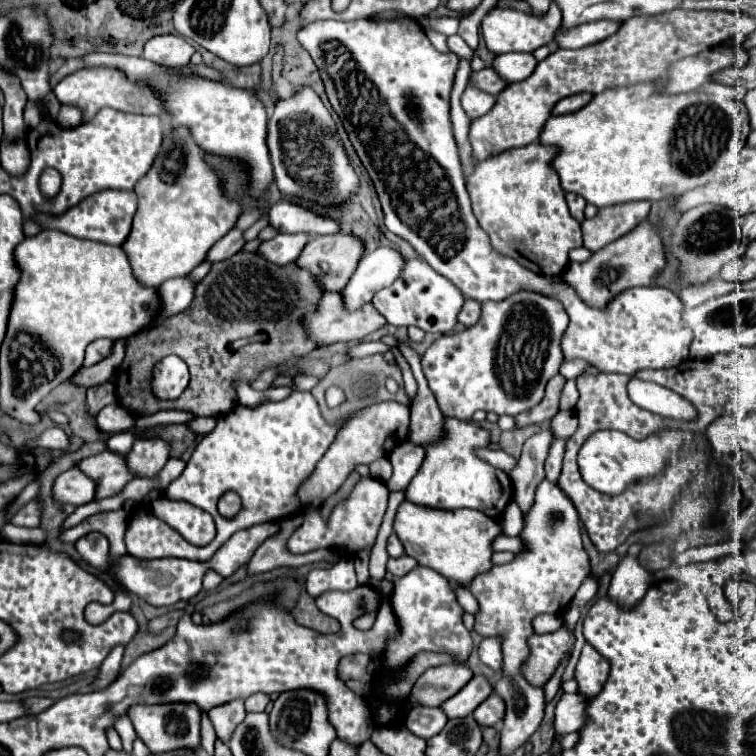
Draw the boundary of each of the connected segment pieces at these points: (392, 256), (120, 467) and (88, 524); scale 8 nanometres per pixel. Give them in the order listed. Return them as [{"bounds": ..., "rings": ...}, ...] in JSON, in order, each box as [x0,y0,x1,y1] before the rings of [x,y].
[{"bounds":[341,248,403,310],"rings":[[[377,248],[365,254],[347,286],[341,290],[347,310],[359,310],[363,304],[369,304],[377,290],[389,286],[399,276],[401,266],[403,256],[393,248]]]},{"bounds":[77,450,133,500],"rings":[[[107,450],[83,458],[81,462],[77,462],[77,468],[83,470],[85,476],[91,476],[91,480],[95,480],[95,500],[115,496],[133,478],[133,474],[125,466],[125,458]]]},{"bounds":[59,510,127,556],"rings":[[[115,510],[115,512],[99,512],[89,518],[85,518],[81,524],[65,530],[59,540],[63,544],[73,544],[81,536],[89,532],[101,532],[109,538],[111,542],[111,554],[113,556],[123,556],[125,554],[125,528],[127,528],[127,512],[125,510]]]}]

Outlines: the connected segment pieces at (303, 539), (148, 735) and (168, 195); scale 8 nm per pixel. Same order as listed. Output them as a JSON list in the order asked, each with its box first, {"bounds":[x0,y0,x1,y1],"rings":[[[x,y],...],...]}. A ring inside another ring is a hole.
[{"bounds":[287,476,389,558],"rings":[[[363,476],[355,484],[351,494],[333,508],[327,522],[305,520],[299,526],[299,530],[289,538],[289,542],[287,542],[289,550],[295,552],[295,554],[303,554],[303,552],[311,552],[311,550],[317,550],[317,548],[341,548],[343,546],[345,552],[349,550],[349,558],[355,558],[361,550],[373,548],[379,526],[383,522],[385,508],[387,508],[387,496],[389,496],[389,490],[387,490],[385,484],[381,484],[375,478]]]},{"bounds":[127,704,201,752],"rings":[[[135,704],[131,712],[127,712],[131,718],[137,736],[149,746],[151,752],[167,752],[175,748],[197,748],[199,746],[199,720],[201,712],[195,708],[195,704]]]},{"bounds":[121,128,241,288],"rings":[[[177,128],[165,136],[151,170],[135,186],[135,194],[139,208],[131,234],[121,246],[135,278],[149,288],[157,288],[169,278],[187,276],[241,214],[241,206],[221,194],[215,172],[203,162],[203,154],[187,128]]]}]

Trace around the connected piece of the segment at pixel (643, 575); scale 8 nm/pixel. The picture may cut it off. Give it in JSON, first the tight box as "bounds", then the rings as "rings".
{"bounds":[607,544,653,610],"rings":[[[633,544],[629,548],[627,558],[615,568],[611,586],[607,592],[609,600],[613,600],[623,610],[631,610],[633,606],[637,606],[637,602],[641,602],[641,598],[645,596],[647,588],[653,582],[651,572],[643,570],[637,564],[637,554],[639,554],[641,546],[643,544]]]}

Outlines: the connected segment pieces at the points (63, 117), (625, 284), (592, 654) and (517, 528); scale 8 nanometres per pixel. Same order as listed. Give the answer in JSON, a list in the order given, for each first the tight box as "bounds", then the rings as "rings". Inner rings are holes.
[{"bounds":[57,106,81,128],"rings":[[[61,106],[59,116],[57,116],[57,124],[63,128],[75,128],[81,124],[81,112],[75,106]]]},{"bounds":[563,220,667,308],"rings":[[[643,220],[639,228],[633,228],[631,232],[627,232],[627,236],[621,236],[619,240],[607,244],[607,248],[601,248],[599,252],[591,254],[589,260],[581,264],[571,262],[563,272],[563,280],[567,280],[567,284],[571,284],[587,304],[601,308],[611,300],[611,296],[627,288],[651,286],[651,280],[659,272],[663,272],[665,266],[667,258],[665,258],[665,246],[659,236],[659,224]]]},{"bounds":[575,644,609,696],"rings":[[[585,644],[581,650],[581,658],[575,668],[575,680],[579,684],[579,694],[583,696],[595,696],[601,692],[607,674],[609,674],[609,663],[599,656],[599,652]]]},{"bounds":[503,500,523,536],"rings":[[[511,500],[511,504],[505,508],[503,516],[505,516],[503,532],[507,536],[517,536],[521,532],[521,528],[523,528],[523,514],[519,512],[519,504],[515,504],[515,500]]]}]

